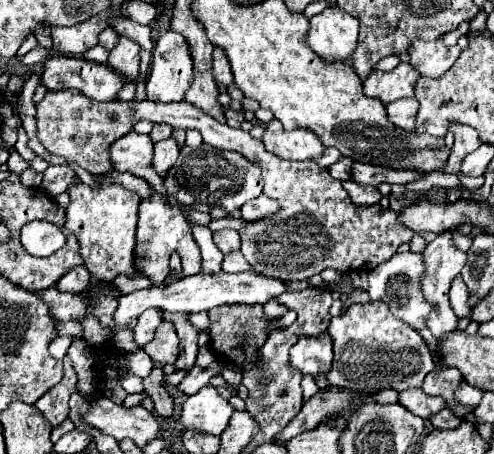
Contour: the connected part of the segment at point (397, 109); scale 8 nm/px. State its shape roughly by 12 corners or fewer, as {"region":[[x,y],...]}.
{"region":[[416,98],[390,102],[388,120],[406,132],[414,130]]}

